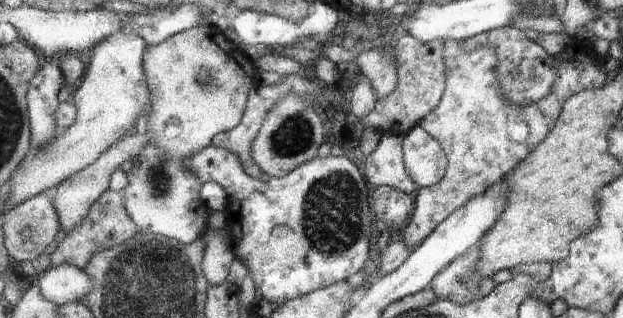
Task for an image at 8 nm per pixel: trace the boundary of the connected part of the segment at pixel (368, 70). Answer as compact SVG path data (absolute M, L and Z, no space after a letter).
M385 36L376 39L374 48L358 54L354 62L359 66L362 75L367 76L375 88L379 100L390 96L398 86L399 76L395 58L391 54Z

